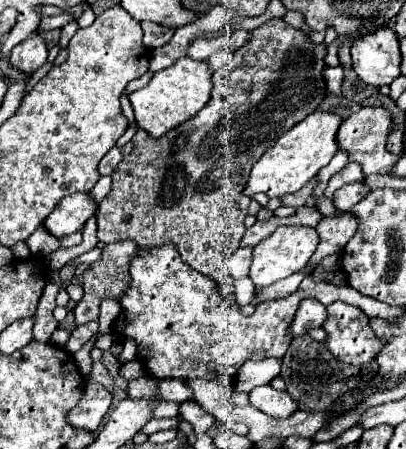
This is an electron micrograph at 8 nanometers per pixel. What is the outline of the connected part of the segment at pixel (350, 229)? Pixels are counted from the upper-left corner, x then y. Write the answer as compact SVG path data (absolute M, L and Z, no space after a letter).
M351 215L323 217L321 223L317 225L319 245L311 257L311 263L319 263L323 257L345 249L347 241L353 237L355 231L357 231L357 219Z

